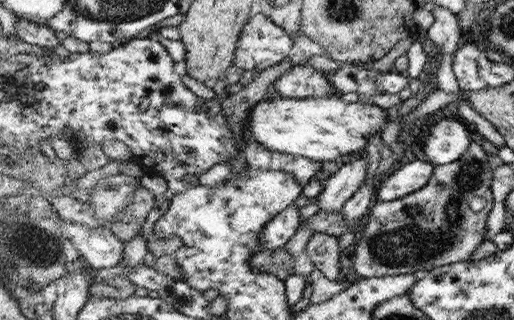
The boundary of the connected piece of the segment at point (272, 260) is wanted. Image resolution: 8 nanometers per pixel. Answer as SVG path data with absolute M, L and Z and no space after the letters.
M284 246L275 250L257 251L248 258L249 266L259 272L267 272L285 280L293 274L293 261L295 256L291 256Z

